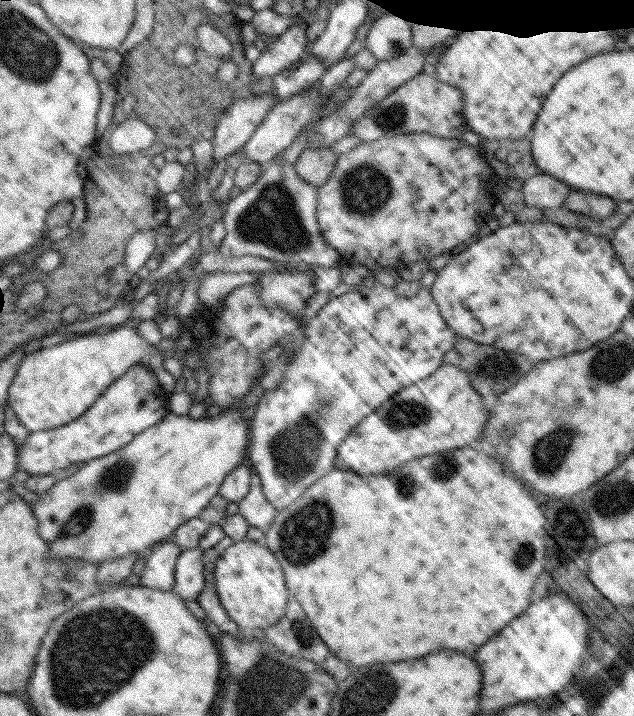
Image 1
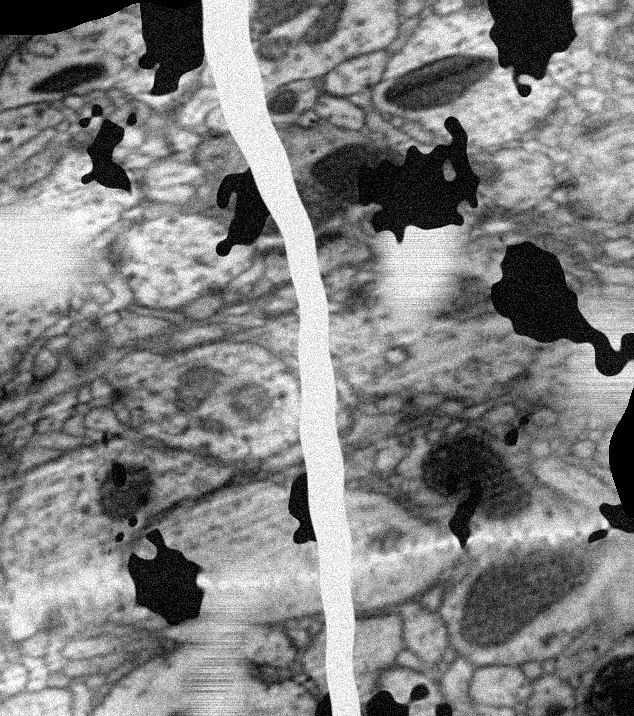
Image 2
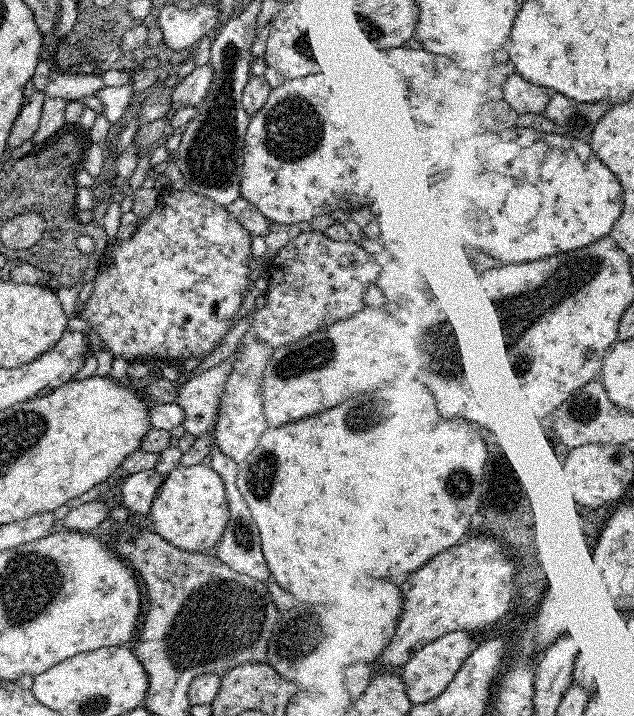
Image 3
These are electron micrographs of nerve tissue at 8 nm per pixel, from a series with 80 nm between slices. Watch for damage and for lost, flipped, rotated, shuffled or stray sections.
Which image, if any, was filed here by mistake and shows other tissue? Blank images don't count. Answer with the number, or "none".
2

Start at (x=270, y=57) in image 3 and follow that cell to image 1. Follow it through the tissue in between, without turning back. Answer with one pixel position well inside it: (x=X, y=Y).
(x=422, y=105)

